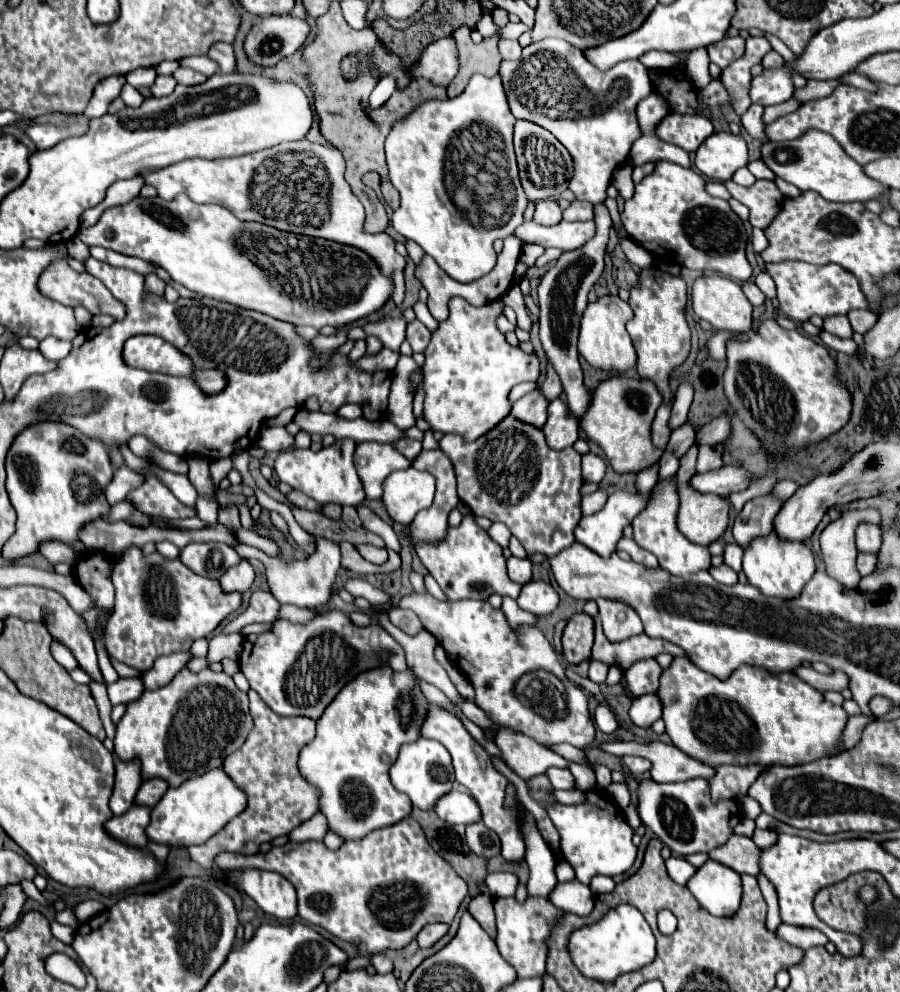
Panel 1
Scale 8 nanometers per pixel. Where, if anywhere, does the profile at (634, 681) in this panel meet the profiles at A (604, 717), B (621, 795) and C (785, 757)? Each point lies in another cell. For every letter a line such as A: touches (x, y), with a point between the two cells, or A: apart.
A: apart
B: apart
C: touches (659, 680)

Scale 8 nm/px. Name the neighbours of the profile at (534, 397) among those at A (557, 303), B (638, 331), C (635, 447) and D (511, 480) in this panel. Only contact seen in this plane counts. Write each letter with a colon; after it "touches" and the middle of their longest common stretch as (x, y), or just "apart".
A: apart
B: apart
C: apart
D: touches (525, 423)

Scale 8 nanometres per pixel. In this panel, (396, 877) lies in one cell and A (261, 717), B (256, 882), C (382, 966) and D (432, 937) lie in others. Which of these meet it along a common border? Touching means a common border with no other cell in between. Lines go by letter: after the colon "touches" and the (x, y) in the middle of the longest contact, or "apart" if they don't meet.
A: touches (235, 853)
B: touches (279, 875)
C: touches (378, 953)
D: touches (430, 923)

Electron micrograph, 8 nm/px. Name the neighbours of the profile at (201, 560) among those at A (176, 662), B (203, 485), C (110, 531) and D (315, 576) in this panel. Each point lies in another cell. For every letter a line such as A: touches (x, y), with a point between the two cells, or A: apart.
A: apart
B: apart
C: touches (206, 541)
D: touches (236, 552)

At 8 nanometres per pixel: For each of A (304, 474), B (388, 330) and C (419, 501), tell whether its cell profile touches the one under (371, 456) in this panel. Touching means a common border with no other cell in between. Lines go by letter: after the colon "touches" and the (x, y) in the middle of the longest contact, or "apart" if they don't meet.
A: touches (357, 472)
B: apart
C: touches (389, 475)

